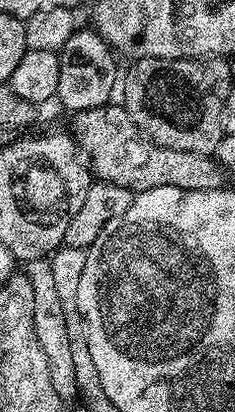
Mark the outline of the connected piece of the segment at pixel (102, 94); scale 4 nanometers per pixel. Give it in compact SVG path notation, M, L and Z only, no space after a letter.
M79 30L64 42L60 58L60 86L56 97L57 103L62 103L70 114L83 112L99 108L105 104L111 103L113 94L116 92L116 85L120 80L120 68L118 72L119 61L116 59L116 53L106 39L99 32L93 30Z

